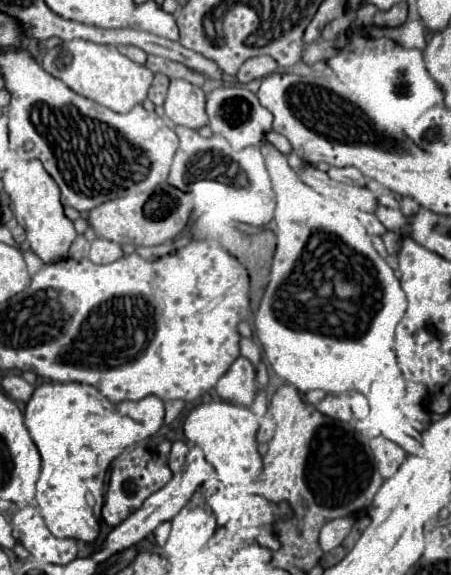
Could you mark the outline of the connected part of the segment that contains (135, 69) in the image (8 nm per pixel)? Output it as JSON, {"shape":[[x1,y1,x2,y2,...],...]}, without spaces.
{"shape":[[74,39,48,49,42,59,42,67,56,79,64,81,74,93,88,97,116,113,128,113,134,105,142,103,152,83,152,71,148,67,130,61,114,45,98,45,84,39]]}

